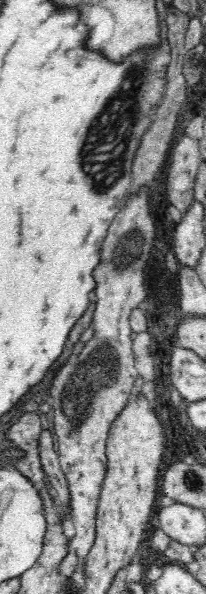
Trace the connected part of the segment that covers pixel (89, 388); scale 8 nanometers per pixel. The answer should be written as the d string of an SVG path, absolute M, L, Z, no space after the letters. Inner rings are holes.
M142 189L138 195L128 197L124 209L118 213L114 219L108 235L104 239L101 249L101 261L95 267L95 293L97 297L94 313L92 313L92 337L84 344L80 345L78 361L75 364L64 364L58 373L53 377L50 387L50 404L54 416L54 433L58 437L57 452L59 464L66 476L68 492L70 492L70 503L68 503L68 518L74 525L74 536L70 541L72 550L78 554L78 569L81 571L83 563L86 563L90 548L94 545L96 537L96 518L99 495L102 483L106 475L106 465L108 458L105 454L106 439L109 435L109 427L119 417L126 402L132 397L132 385L136 381L139 373L135 367L135 353L132 349L132 330L129 320L133 309L146 299L146 289L144 289L144 265L146 259L150 259L150 251L154 245L154 234L156 227L154 221L150 219L150 203L148 203L148 189Z

